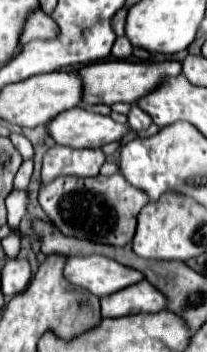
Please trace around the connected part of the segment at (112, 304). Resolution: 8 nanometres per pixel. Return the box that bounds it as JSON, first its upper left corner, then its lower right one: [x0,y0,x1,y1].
[101,280,165,318]

